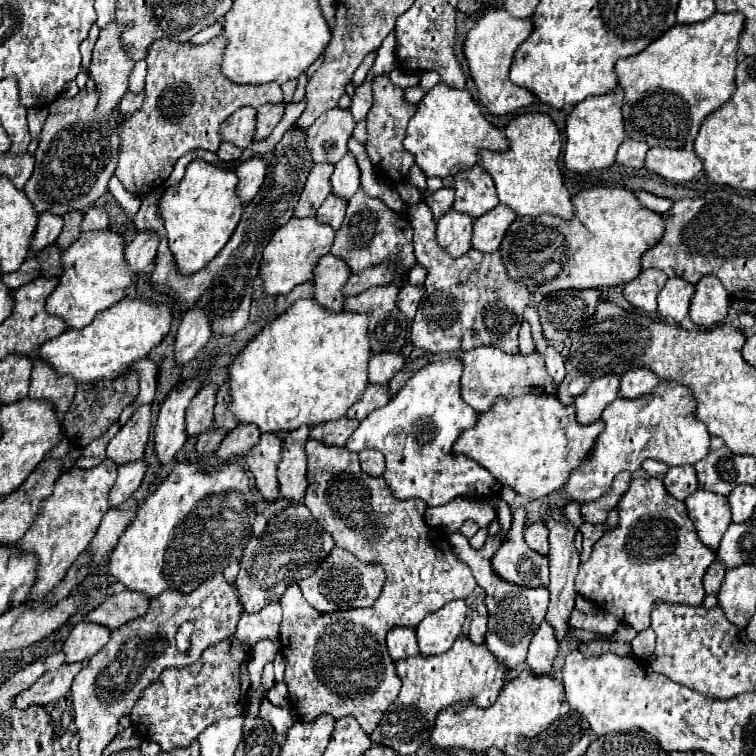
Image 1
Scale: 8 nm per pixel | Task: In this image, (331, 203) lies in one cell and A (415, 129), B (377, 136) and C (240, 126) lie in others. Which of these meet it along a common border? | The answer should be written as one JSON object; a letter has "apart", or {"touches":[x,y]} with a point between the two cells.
{"A":"apart","B":"apart","C":"apart"}

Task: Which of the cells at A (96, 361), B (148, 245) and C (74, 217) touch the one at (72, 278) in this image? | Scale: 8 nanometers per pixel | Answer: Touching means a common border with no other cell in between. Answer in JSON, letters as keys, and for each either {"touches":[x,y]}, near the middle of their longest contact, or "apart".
{"A":{"touches":[95,316]},"B":{"touches":[126,262]},"C":{"touches":[72,242]}}

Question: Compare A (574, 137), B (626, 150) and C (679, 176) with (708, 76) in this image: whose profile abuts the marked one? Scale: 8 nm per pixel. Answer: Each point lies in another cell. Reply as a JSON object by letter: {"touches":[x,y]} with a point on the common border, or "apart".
{"A":{"touches":[621,110]},"B":{"touches":[640,140]},"C":{"touches":[672,147]}}

